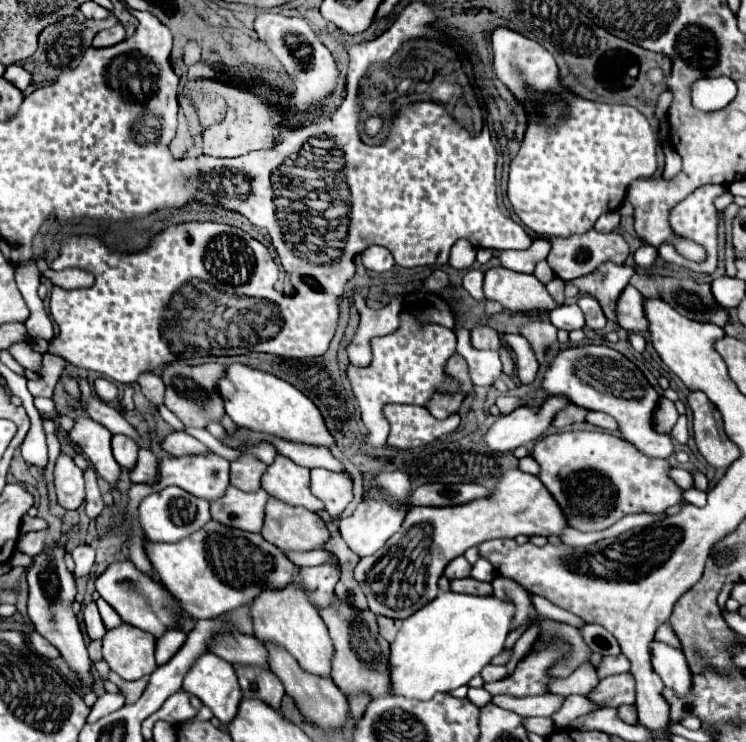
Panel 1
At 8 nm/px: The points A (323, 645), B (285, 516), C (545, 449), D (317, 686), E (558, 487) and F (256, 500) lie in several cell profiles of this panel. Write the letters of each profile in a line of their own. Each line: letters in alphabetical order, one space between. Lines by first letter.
A
B
C E
D
F

